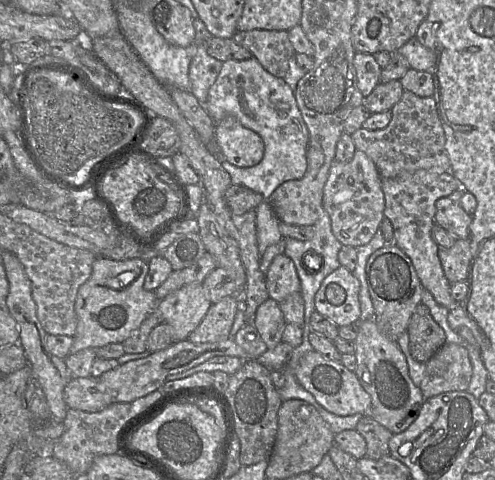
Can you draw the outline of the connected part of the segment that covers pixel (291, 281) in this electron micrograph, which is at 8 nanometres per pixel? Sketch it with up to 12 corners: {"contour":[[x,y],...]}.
{"contour":[[285,254],[266,273],[269,298],[278,303],[301,292],[295,265]]}

